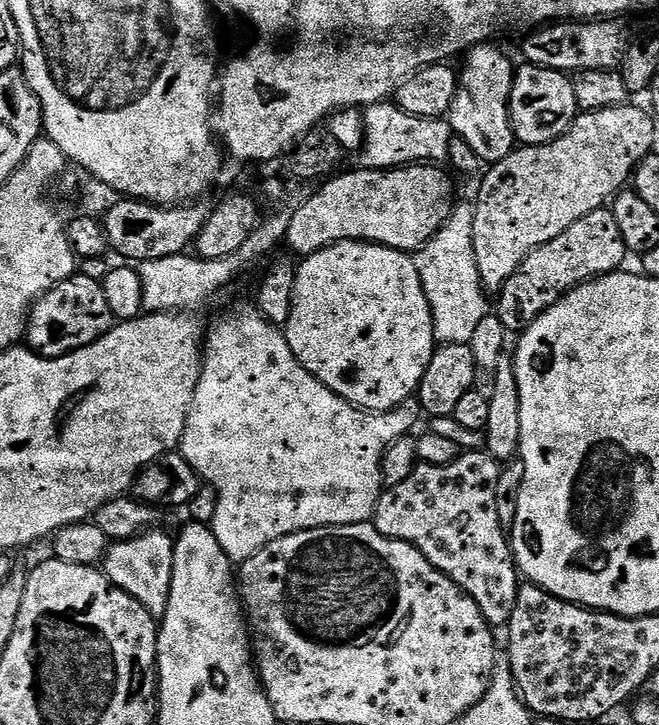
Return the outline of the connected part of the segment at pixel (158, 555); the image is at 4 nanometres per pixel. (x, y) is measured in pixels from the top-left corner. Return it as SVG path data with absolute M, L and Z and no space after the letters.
M145 530L129 540L115 541L104 555L102 571L114 587L126 590L126 594L146 606L151 616L160 618L167 611L171 596L176 545L171 535L156 531Z

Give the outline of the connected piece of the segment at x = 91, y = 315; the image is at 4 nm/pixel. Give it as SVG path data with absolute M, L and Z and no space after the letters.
M77 274L54 286L32 305L28 314L26 344L38 355L53 360L90 346L95 340L102 339L113 326L114 317L106 303L103 283Z

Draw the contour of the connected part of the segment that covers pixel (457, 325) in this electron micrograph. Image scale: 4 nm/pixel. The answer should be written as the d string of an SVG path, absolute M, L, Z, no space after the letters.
M457 203L438 234L415 253L414 259L422 290L426 290L430 302L437 341L440 344L471 344L474 329L482 323L482 318L490 315L489 293L478 274L478 262L474 258L473 205Z

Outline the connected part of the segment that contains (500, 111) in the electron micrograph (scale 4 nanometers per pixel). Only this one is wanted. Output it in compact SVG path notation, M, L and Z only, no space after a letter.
M491 43L469 48L463 57L464 69L459 69L456 93L452 99L450 123L459 139L465 140L478 154L482 162L489 165L504 160L517 147L518 141L512 133L512 111L508 103L512 97L514 64L511 64Z

